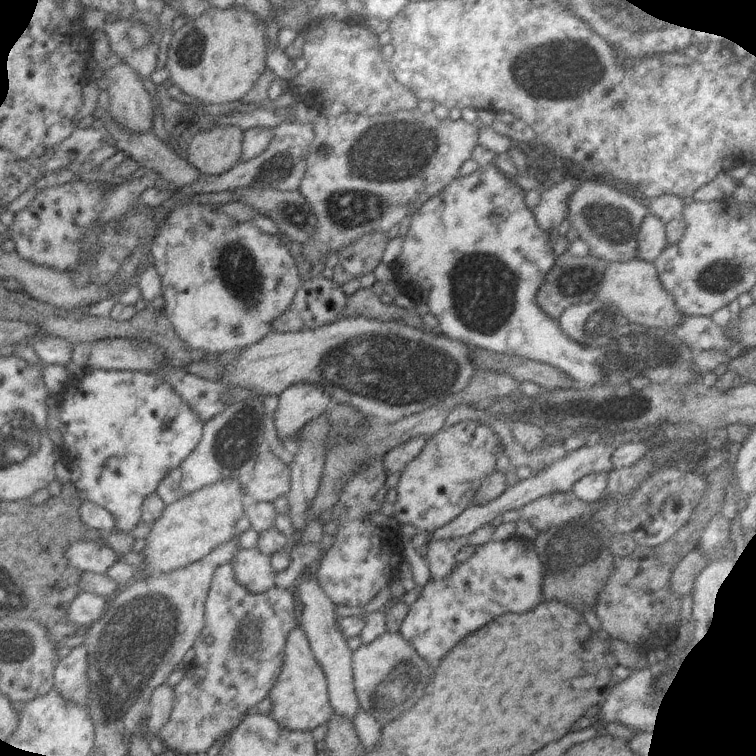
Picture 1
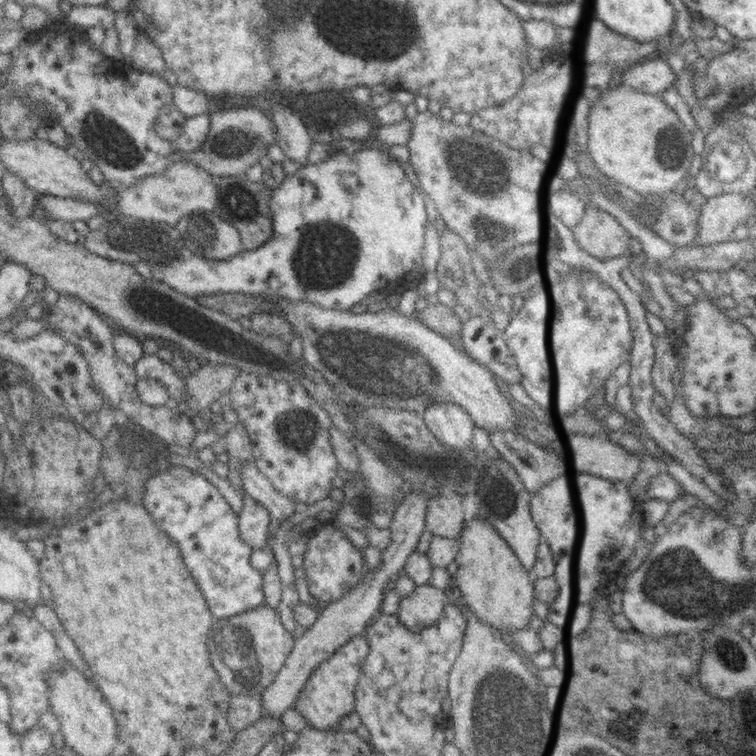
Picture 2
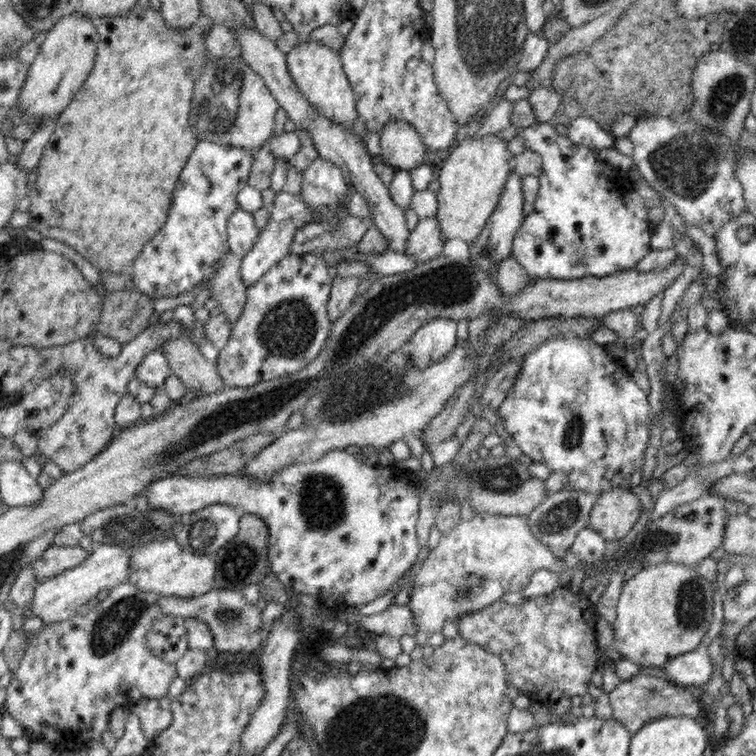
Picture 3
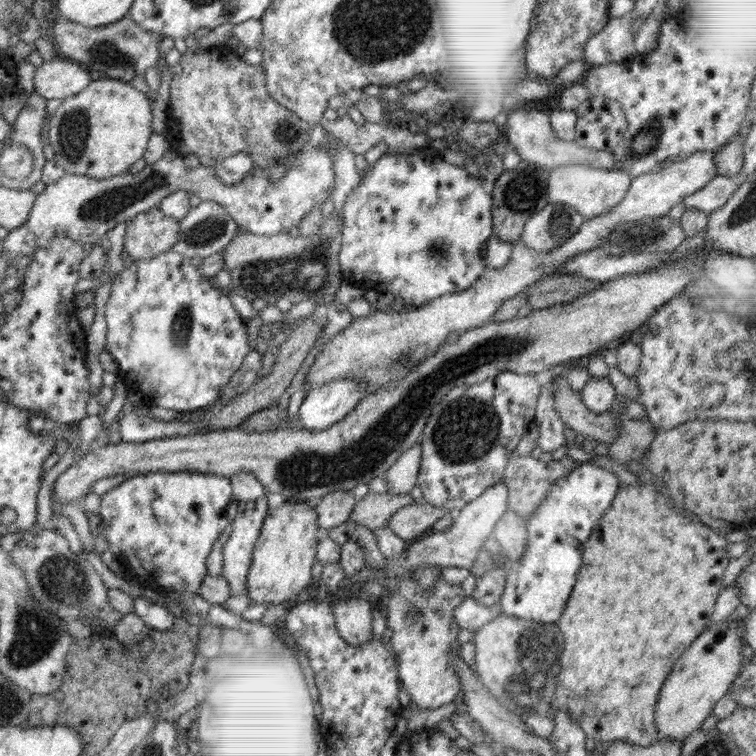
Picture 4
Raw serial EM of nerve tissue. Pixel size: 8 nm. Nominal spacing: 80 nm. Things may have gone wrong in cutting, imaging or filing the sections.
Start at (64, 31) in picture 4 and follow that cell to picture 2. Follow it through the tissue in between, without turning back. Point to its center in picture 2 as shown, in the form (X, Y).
(595, 44)

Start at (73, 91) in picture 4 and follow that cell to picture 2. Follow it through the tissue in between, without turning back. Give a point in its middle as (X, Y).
(651, 76)

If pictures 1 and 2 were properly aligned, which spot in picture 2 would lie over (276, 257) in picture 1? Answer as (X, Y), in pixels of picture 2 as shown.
(533, 310)

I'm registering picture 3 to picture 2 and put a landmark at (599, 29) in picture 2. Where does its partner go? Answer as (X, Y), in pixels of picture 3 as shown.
(634, 719)

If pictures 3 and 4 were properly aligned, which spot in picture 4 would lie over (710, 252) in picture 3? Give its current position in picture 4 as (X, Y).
(43, 494)

